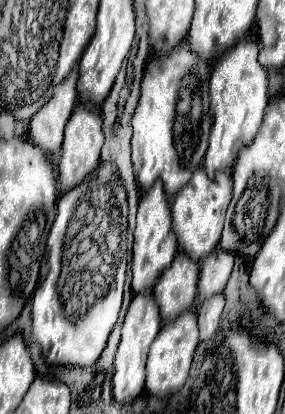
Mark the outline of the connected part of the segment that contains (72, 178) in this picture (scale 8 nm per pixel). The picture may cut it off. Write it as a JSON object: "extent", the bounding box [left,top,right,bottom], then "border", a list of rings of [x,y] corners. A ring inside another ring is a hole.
{"extent":[58,104,104,192],"border":[[[88,104],[76,106],[72,116],[70,116],[70,120],[68,120],[68,124],[66,124],[62,154],[60,154],[60,162],[58,162],[60,192],[72,190],[90,172],[94,172],[94,168],[100,162],[100,148],[102,148],[102,144],[104,144],[104,134],[102,134],[102,116],[100,116],[98,108],[88,108]]]}

